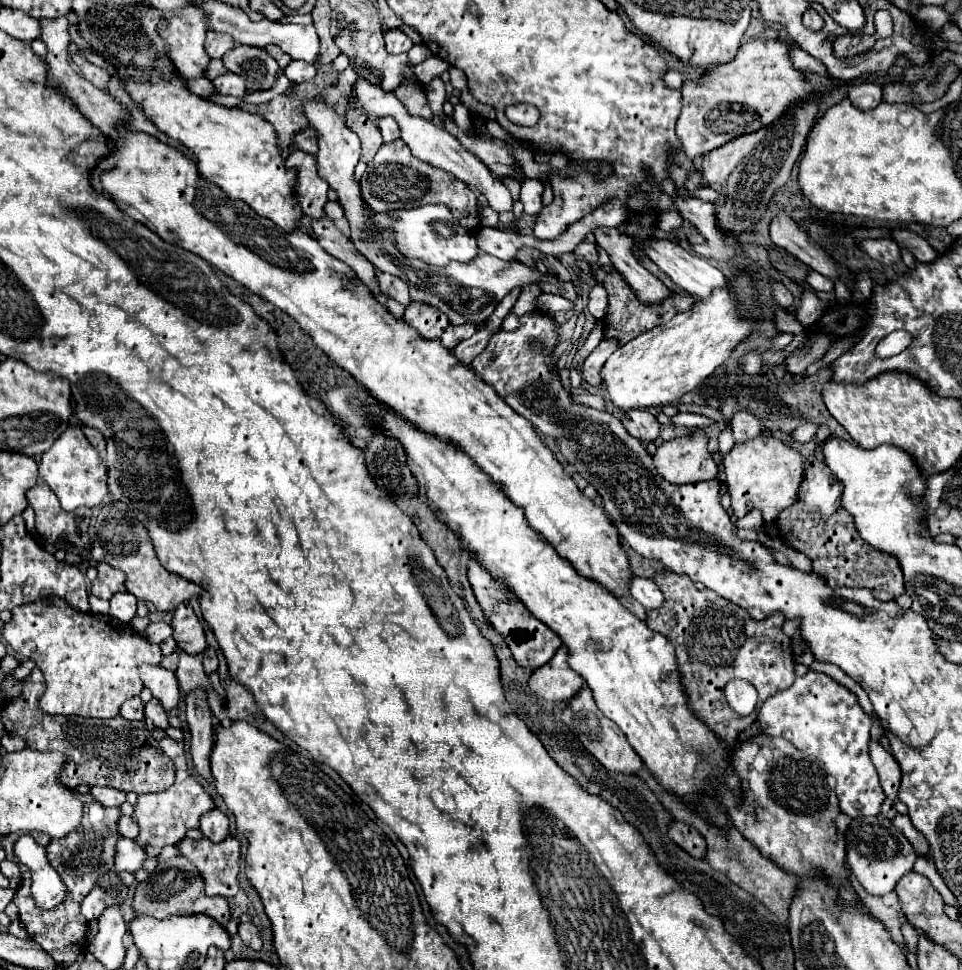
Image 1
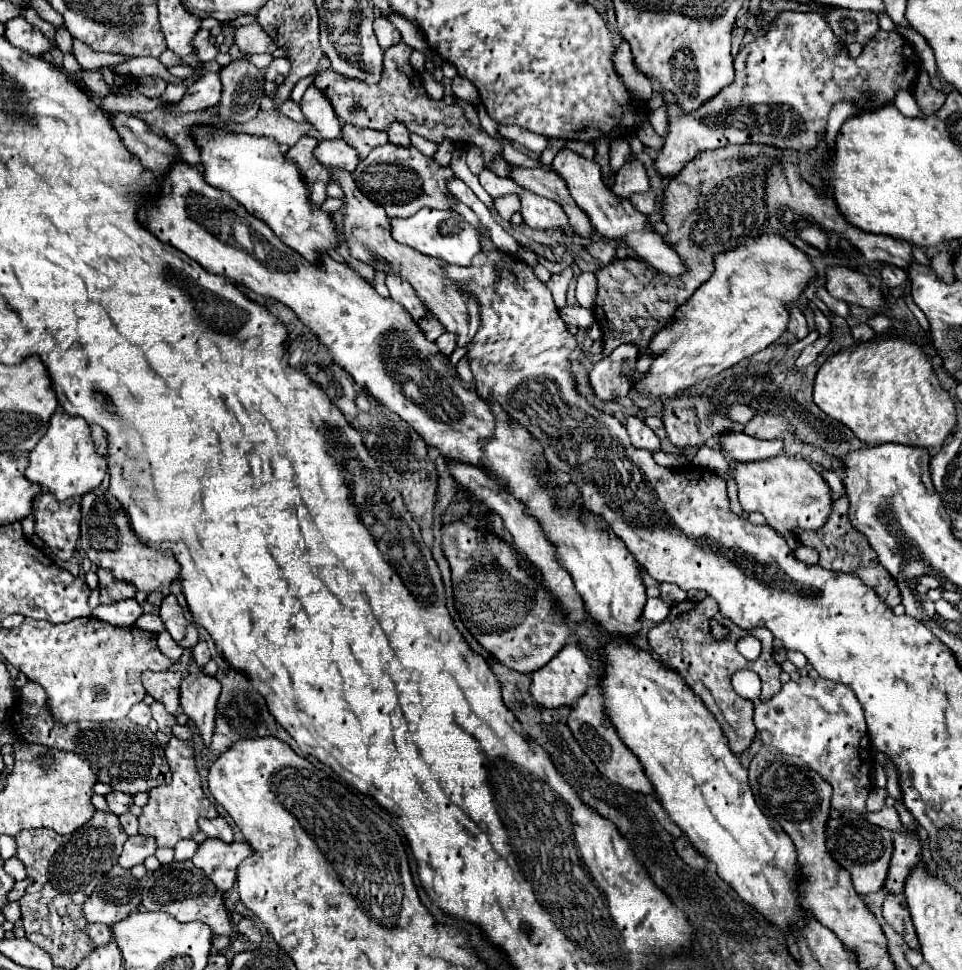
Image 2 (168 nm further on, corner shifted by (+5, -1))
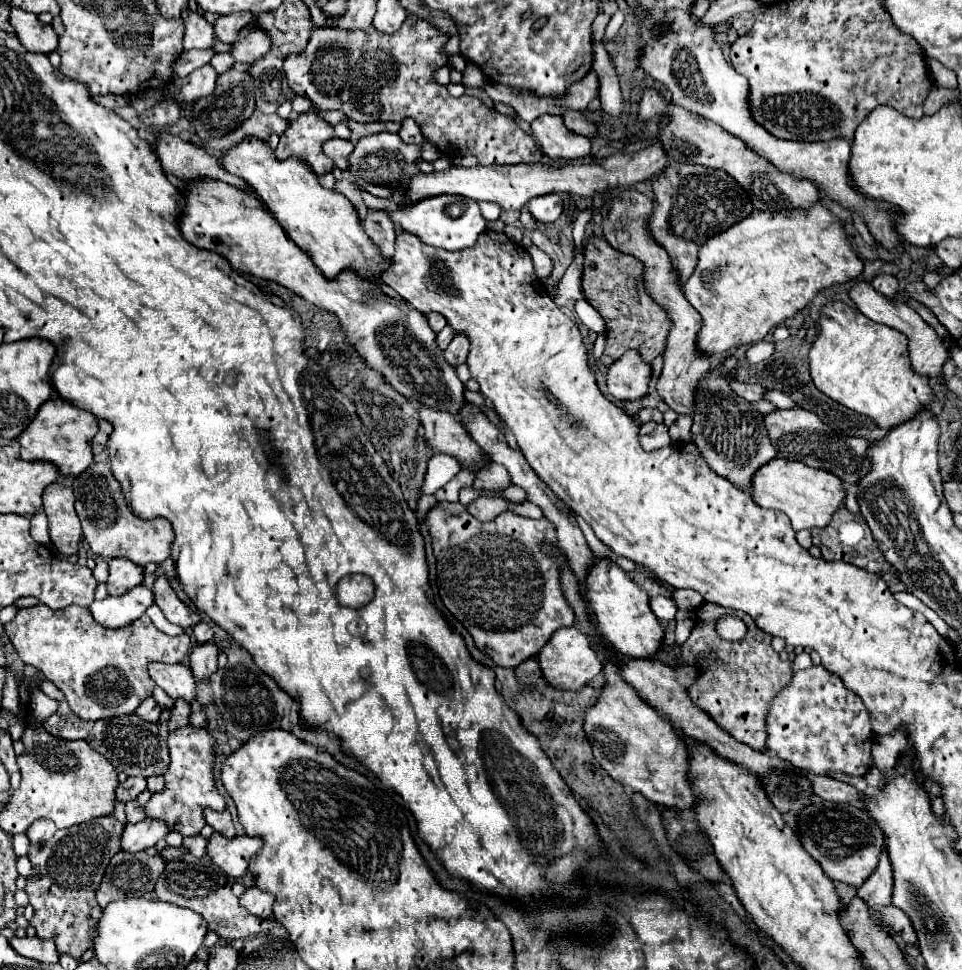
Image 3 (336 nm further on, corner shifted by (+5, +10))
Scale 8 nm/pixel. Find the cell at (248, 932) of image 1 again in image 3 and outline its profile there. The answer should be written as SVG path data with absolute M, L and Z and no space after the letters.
M249 886L245 890L245 894L239 898L241 904L255 916L261 916L261 918L269 918L273 914L273 902L275 902L275 896L259 890L257 886Z

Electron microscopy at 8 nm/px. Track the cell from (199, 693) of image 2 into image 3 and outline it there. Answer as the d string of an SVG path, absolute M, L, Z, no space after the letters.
M213 640L193 648L191 658L189 658L189 666L191 666L197 682L207 680L213 672L217 672L217 654L219 654L219 648Z

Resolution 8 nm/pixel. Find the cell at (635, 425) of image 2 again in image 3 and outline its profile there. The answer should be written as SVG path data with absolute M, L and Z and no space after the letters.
M649 422L643 424L639 430L639 442L643 446L645 452L653 452L659 450L663 446L671 444L671 438L667 434L667 426L665 424L657 424L657 422Z

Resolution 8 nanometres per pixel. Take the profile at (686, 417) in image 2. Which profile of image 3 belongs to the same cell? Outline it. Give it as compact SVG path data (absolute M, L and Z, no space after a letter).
M627 190L621 194L621 198L625 198L625 214L607 214L607 218L603 220L603 236L615 250L631 254L643 264L643 288L653 298L653 302L663 308L671 322L671 330L667 334L667 344L663 352L663 372L657 380L657 392L669 404L671 410L675 410L677 414L689 414L693 412L693 388L697 388L697 380L701 380L701 374L705 374L711 368L709 356L697 350L701 314L685 298L677 272L669 260L669 254L657 244L657 240L647 230L649 216L653 212L653 202L637 190Z

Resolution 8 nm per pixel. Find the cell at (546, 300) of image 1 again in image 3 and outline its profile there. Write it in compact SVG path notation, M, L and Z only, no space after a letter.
M577 300L577 302L575 302L575 312L577 312L579 320L581 320L589 330L593 330L595 334L603 334L603 332L605 332L605 322L601 320L601 316L597 316L595 308L593 308L587 300Z

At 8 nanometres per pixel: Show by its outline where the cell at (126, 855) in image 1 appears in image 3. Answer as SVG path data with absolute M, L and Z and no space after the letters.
M145 818L137 824L127 824L123 830L121 846L125 852L139 852L147 850L149 846L155 846L161 838L165 838L169 832L167 824L155 818Z

